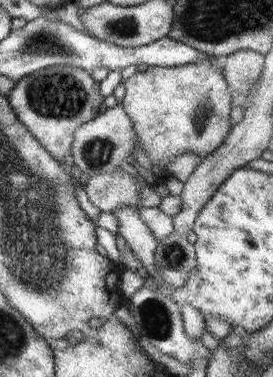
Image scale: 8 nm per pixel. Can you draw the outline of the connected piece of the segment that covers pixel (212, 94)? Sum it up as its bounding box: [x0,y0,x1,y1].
[122,59,233,171]

